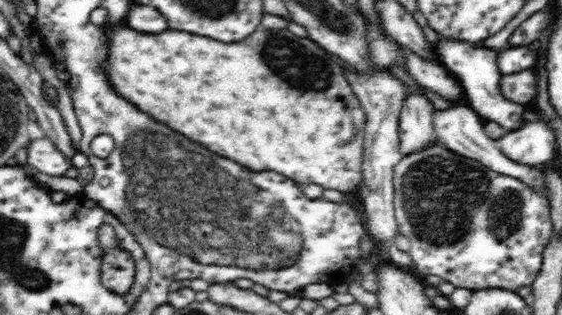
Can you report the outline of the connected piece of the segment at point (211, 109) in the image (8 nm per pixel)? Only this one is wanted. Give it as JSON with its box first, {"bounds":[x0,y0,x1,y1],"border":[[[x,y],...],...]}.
{"bounds":[106,26,366,193],"border":[[[259,26],[248,39],[242,39],[238,43],[220,43],[214,39],[204,39],[200,35],[188,35],[184,31],[164,31],[158,35],[146,35],[138,33],[130,27],[116,27],[112,35],[108,35],[108,59],[106,59],[106,73],[108,81],[112,83],[114,91],[128,99],[132,105],[136,105],[140,111],[152,115],[152,119],[172,127],[174,131],[182,133],[184,137],[202,143],[210,151],[228,157],[252,171],[276,171],[280,175],[286,175],[296,183],[304,185],[320,185],[327,190],[337,190],[346,193],[352,191],[363,181],[363,152],[366,114],[360,100],[352,90],[350,83],[343,75],[342,67],[334,61],[334,57],[322,47],[306,37],[296,37],[288,29],[282,31],[268,31]]]}

